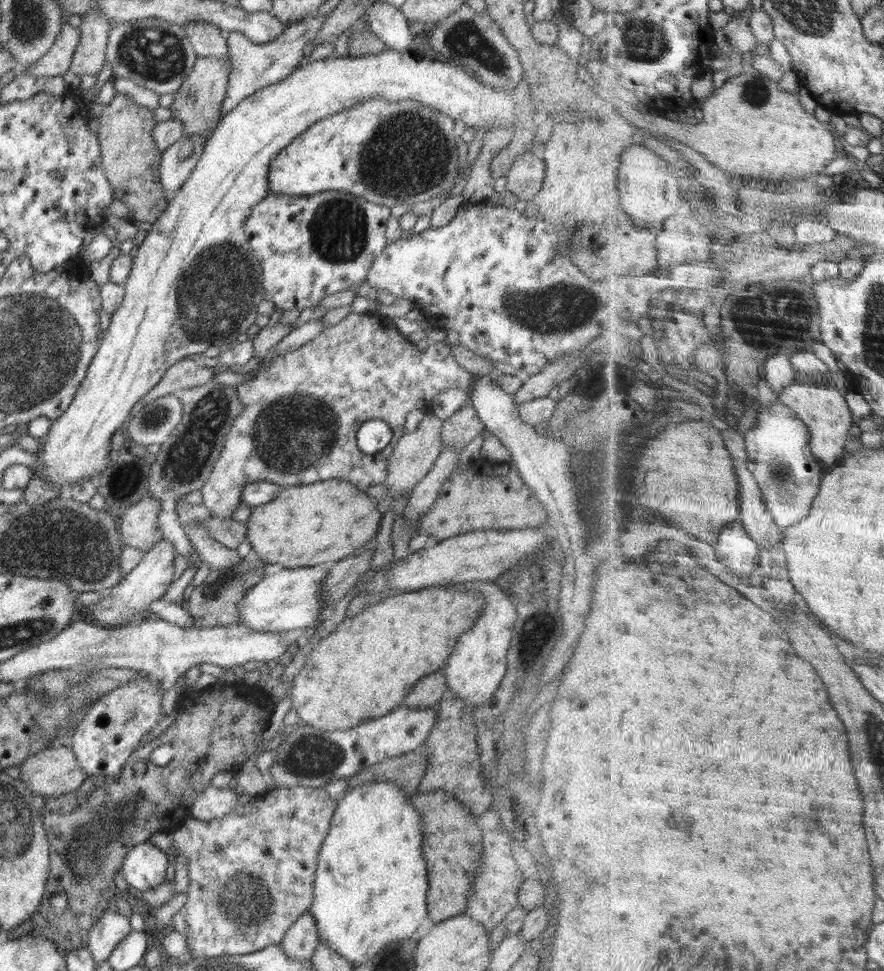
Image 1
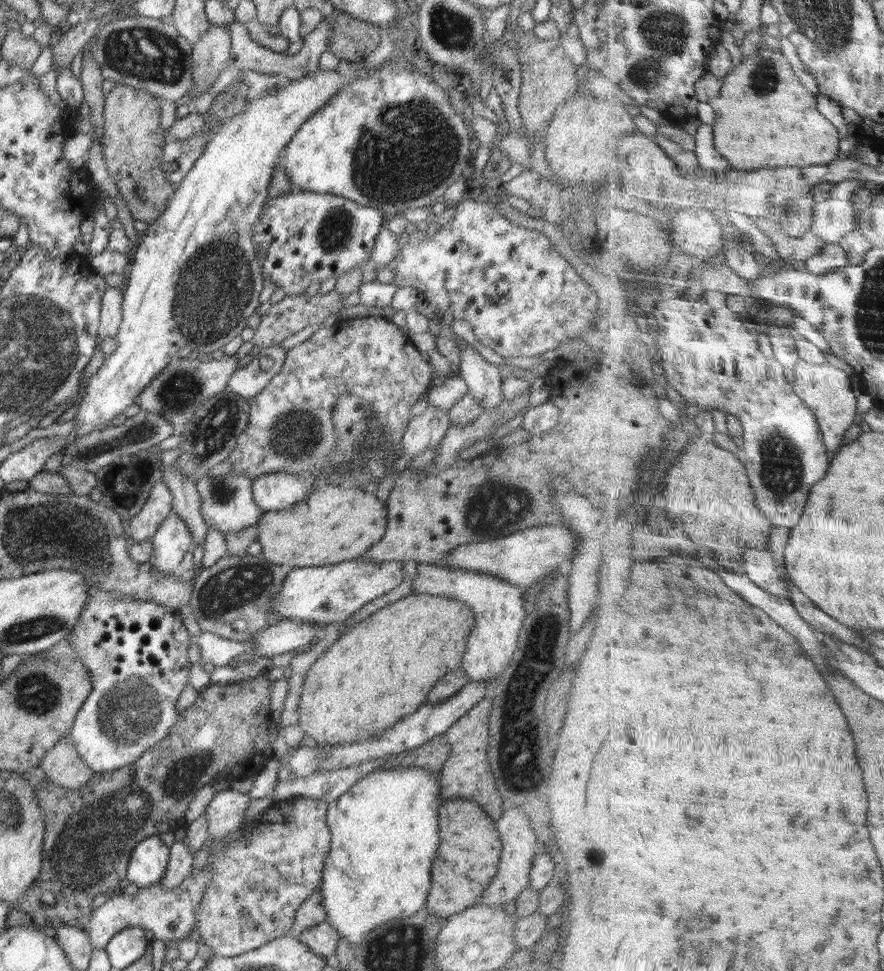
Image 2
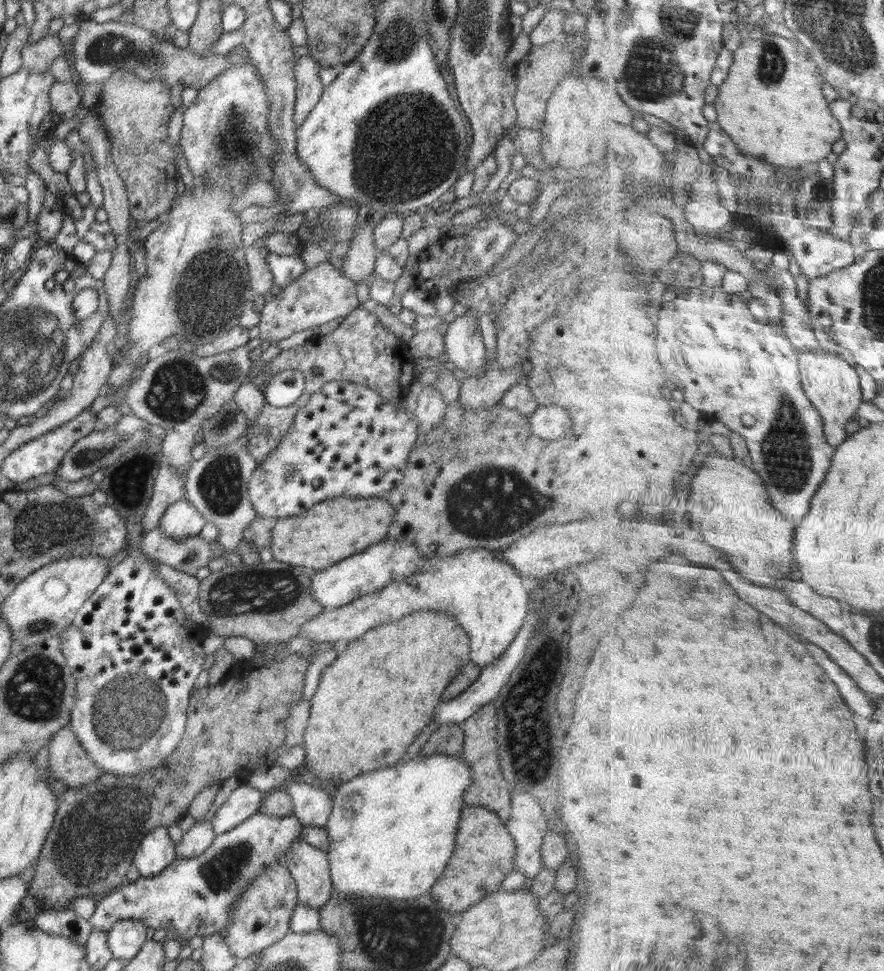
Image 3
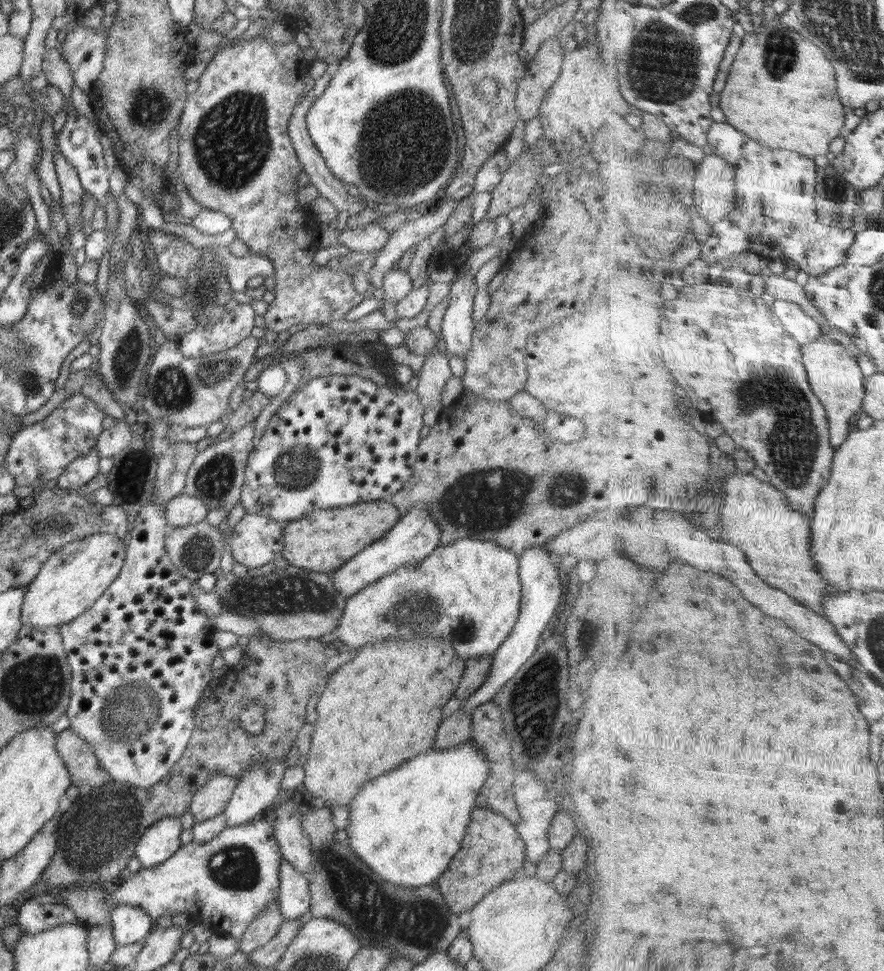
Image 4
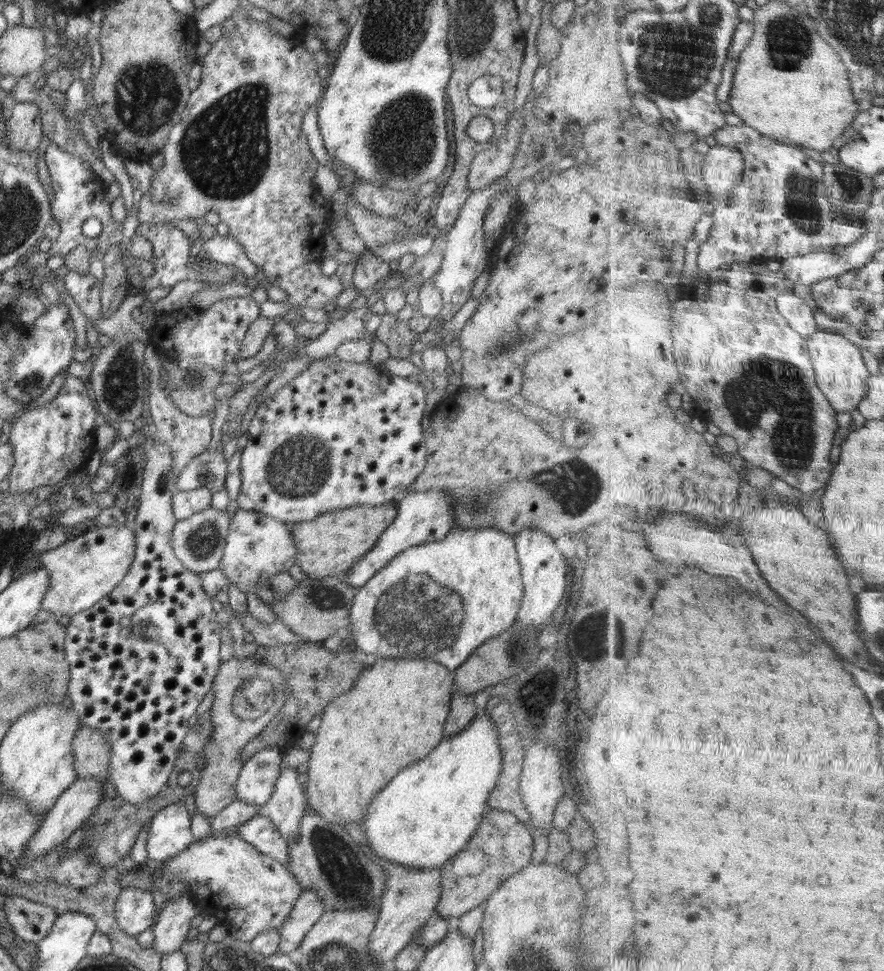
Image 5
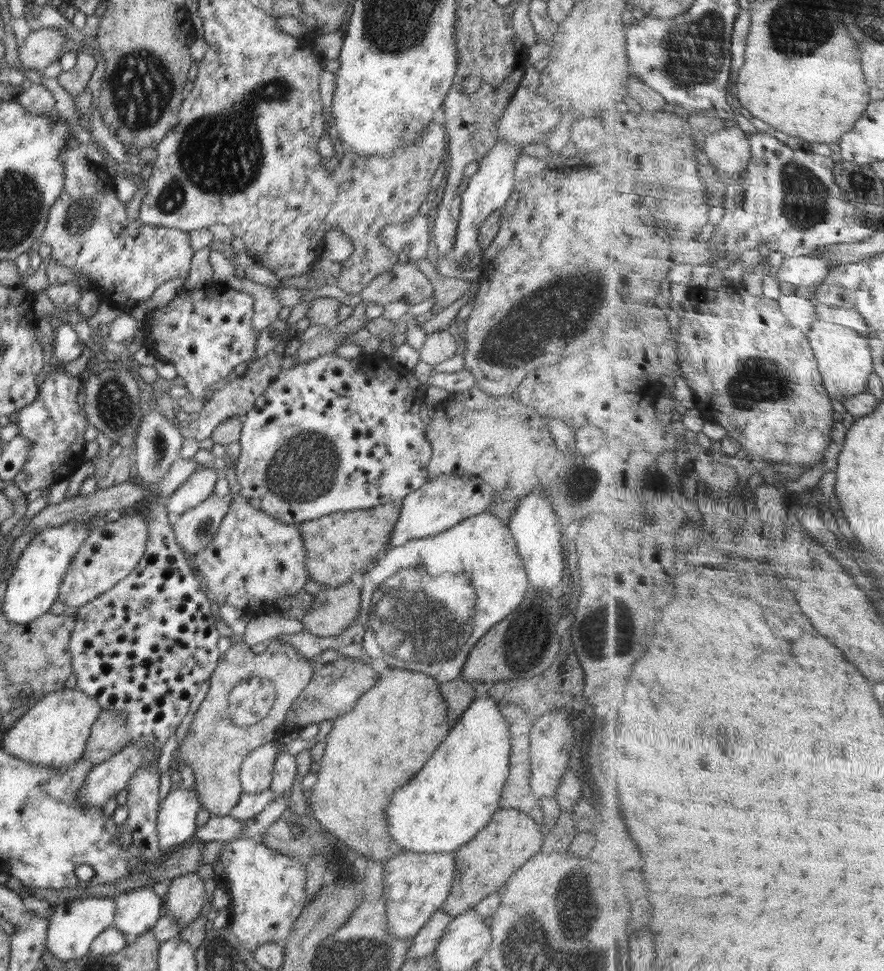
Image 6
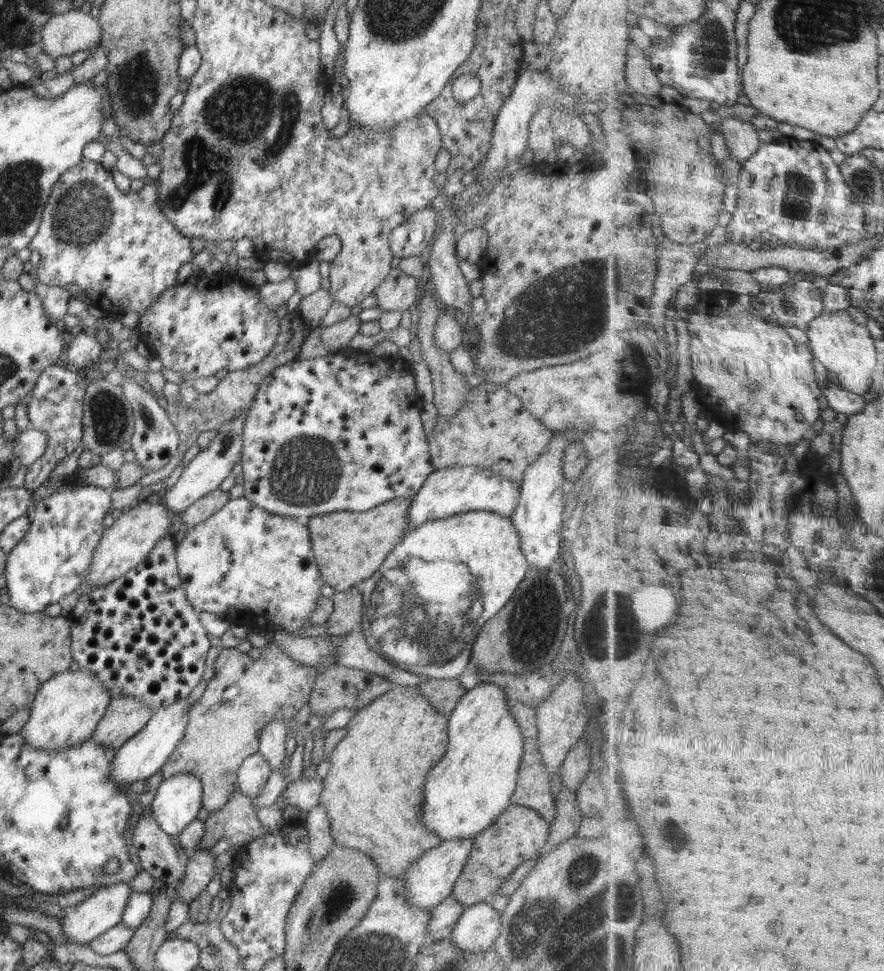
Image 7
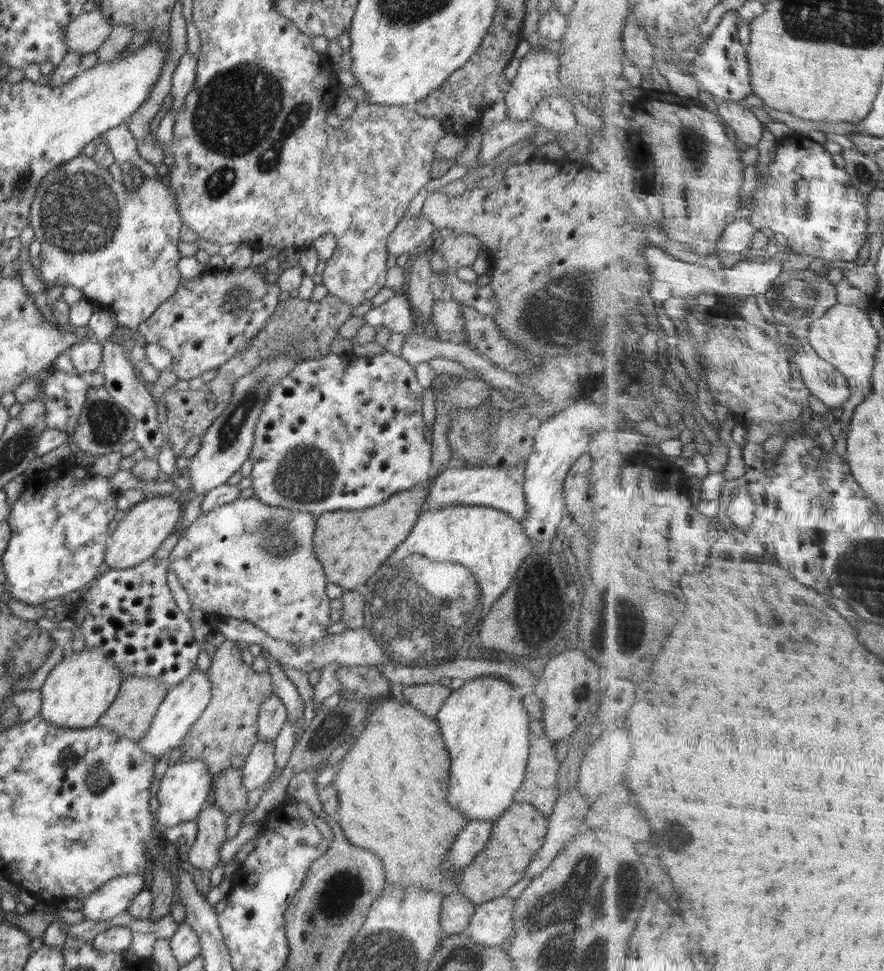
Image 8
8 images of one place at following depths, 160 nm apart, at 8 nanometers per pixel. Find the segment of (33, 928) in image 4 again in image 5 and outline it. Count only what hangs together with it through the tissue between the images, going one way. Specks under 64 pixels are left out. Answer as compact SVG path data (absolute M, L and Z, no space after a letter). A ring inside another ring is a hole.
M18 895L8 896L1 907L15 936L35 945L51 931L58 918L58 913L51 906Z

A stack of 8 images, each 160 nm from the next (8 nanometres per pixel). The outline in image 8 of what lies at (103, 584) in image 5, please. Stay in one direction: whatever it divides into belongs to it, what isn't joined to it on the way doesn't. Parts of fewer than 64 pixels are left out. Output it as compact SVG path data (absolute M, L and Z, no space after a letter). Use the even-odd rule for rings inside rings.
M151 495L138 502L127 511L126 517L120 520L117 529L111 532L111 540L105 554L106 564L111 569L124 570L148 560L180 523L180 500L176 496Z

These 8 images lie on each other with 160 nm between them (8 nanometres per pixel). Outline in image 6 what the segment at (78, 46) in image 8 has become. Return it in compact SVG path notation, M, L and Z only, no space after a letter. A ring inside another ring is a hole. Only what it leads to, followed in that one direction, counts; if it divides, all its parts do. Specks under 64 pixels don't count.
M56 28L30 30L24 43L18 46L21 67L42 71L59 60L58 55L66 40L66 34Z

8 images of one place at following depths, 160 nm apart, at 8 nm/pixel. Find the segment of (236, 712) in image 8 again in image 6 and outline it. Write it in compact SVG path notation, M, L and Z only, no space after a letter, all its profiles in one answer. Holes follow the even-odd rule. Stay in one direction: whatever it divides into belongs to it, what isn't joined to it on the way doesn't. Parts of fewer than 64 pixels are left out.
M243 639L235 640L229 650L221 654L217 667L213 670L208 692L188 721L188 731L182 744L174 751L170 765L178 768L177 760L181 760L183 764L191 766L201 808L205 808L215 817L229 815L236 806L243 793L239 779L242 761L249 752L281 737L282 726L291 704L310 682L310 661L294 649L289 644L272 639L267 642L267 648L262 654L254 654L251 646ZM249 677L266 678L271 681L275 686L276 696L270 712L262 720L249 727L239 727L229 719L228 697L236 684Z

